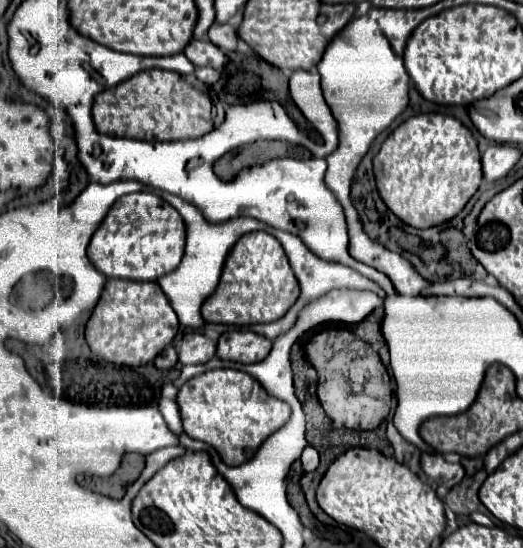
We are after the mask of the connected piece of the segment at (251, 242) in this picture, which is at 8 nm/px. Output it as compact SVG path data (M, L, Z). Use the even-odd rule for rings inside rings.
M251 231L245 233L229 251L221 279L213 295L201 307L201 315L207 323L225 323L225 325L255 325L269 323L283 317L289 307L299 297L299 283L287 263L287 257L281 249L281 243L265 233Z

